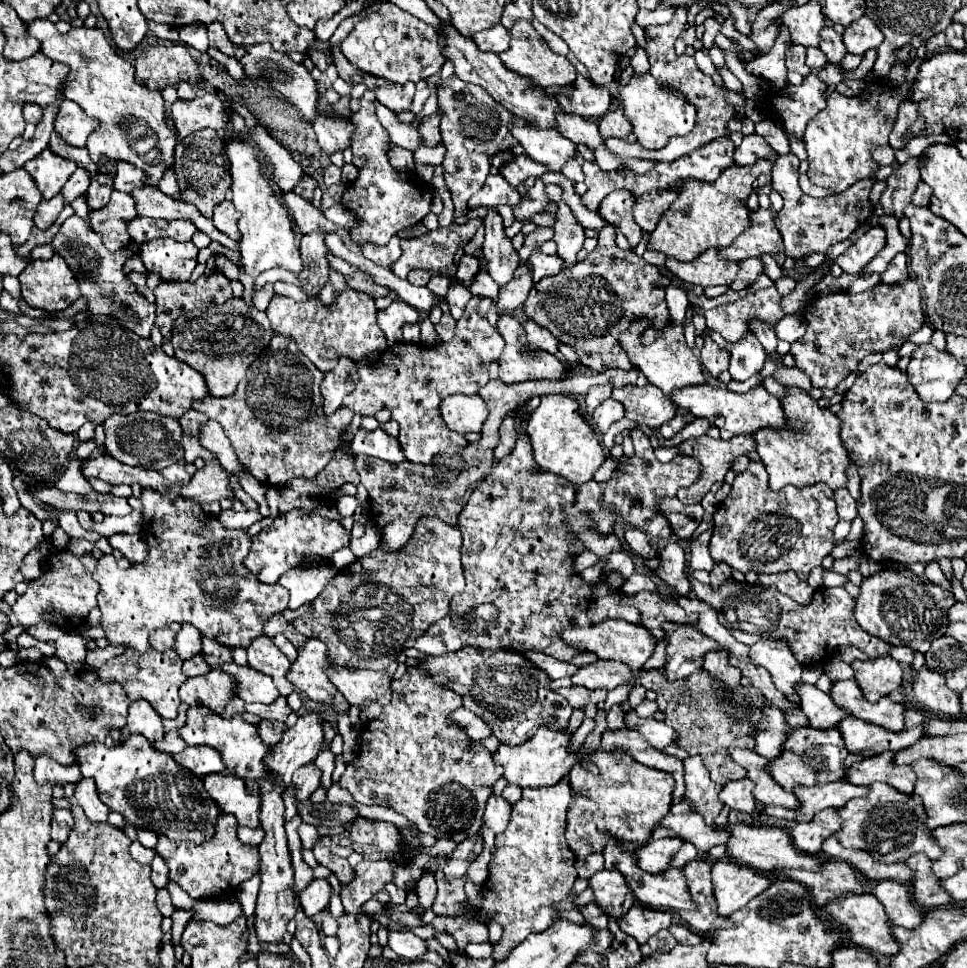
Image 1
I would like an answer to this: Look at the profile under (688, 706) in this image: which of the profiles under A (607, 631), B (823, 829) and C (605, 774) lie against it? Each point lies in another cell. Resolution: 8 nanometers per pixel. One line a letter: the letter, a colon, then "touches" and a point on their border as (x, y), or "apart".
A: touches (622, 661)
B: apart
C: apart

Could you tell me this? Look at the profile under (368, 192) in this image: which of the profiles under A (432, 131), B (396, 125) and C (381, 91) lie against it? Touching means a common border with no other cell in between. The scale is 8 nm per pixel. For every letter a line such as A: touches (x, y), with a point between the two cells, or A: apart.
A: apart
B: touches (381, 123)
C: touches (375, 94)

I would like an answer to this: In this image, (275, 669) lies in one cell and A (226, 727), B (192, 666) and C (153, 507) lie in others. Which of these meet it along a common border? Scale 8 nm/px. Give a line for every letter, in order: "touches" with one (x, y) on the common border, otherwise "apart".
A: apart
B: apart
C: touches (253, 639)

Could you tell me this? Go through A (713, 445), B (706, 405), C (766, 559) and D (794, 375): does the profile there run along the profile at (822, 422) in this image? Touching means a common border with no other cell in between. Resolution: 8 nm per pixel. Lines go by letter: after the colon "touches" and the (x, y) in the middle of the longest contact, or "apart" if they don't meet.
A: touches (754, 442)
B: touches (775, 428)
C: touches (789, 484)
D: touches (798, 386)

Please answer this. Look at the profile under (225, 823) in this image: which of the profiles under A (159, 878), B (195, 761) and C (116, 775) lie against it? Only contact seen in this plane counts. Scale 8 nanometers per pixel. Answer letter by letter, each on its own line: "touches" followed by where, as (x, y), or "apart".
A: touches (165, 864)
B: apart
C: touches (192, 840)

